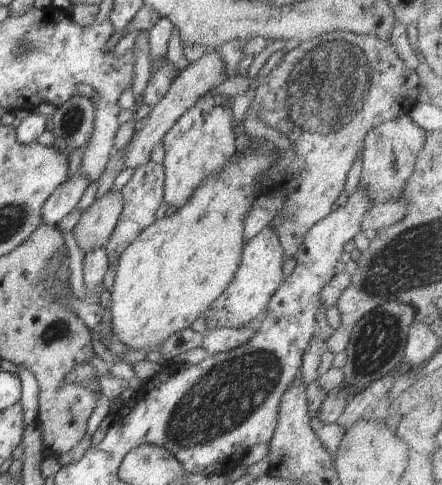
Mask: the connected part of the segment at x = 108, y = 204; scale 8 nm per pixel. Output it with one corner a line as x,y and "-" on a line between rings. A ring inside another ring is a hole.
109,190
103,198
86,208
72,230
81,252
107,246
123,210
123,196
119,190

